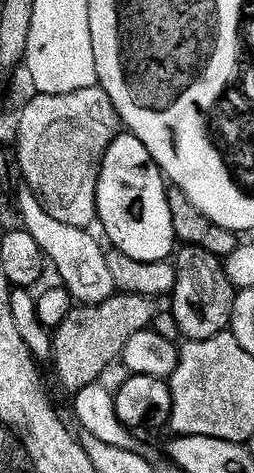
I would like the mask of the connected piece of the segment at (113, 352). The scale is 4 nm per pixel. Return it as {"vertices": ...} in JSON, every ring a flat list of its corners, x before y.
{"vertices":[[116,291,97,305,73,307,60,320,60,324,51,330,50,365,56,372,57,383,64,389,75,391,84,385,99,382,103,378,100,376,103,375,104,368,121,356,130,335,151,326,158,312,156,305,153,298]]}

